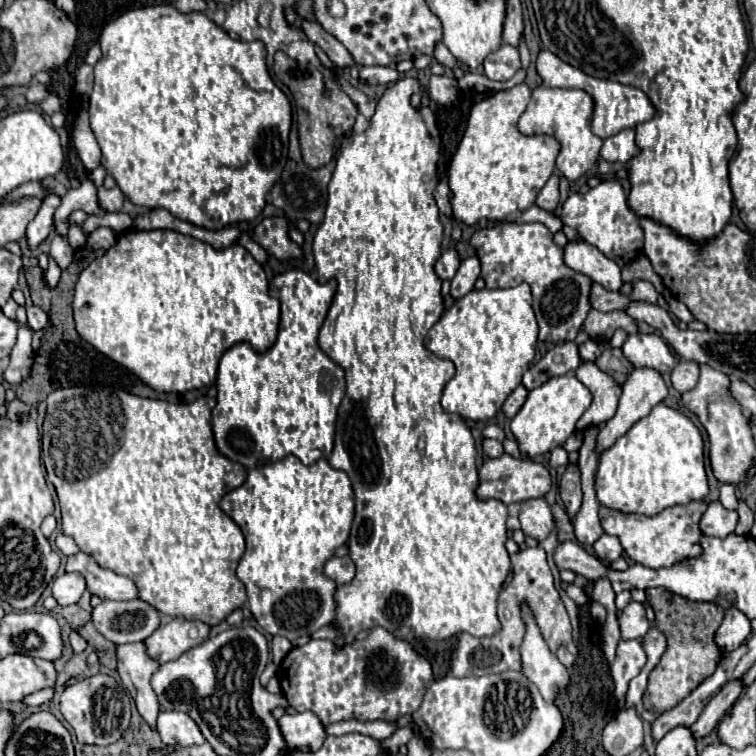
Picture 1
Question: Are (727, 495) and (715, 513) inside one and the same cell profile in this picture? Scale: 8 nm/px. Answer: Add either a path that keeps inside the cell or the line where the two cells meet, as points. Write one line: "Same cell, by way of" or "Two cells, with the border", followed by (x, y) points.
Two cells, with the border (719, 500), (722, 503), (722, 506), (724, 506), (724, 508), (727, 508), (731, 511), (737, 511)

